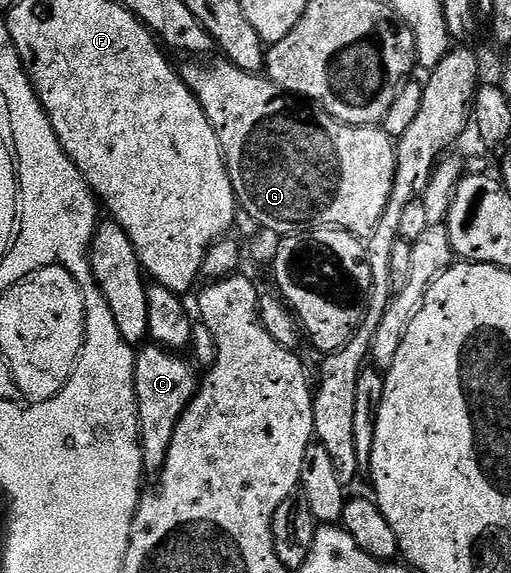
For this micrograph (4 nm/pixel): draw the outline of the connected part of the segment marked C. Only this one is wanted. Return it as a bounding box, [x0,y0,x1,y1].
[133,343,199,474]

